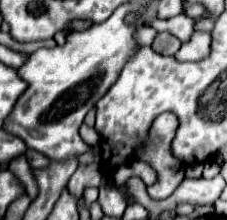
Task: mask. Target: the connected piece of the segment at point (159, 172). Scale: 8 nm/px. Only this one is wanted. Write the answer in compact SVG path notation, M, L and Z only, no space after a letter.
M164 112L154 118L142 150L136 154L138 160L150 164L156 170L156 184L148 186L148 194L154 200L168 198L178 184L184 180L184 164L172 154L172 140L178 128L178 120L172 112Z

